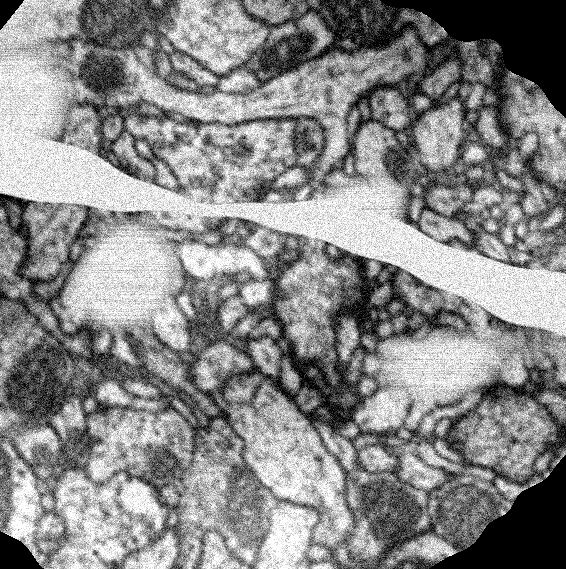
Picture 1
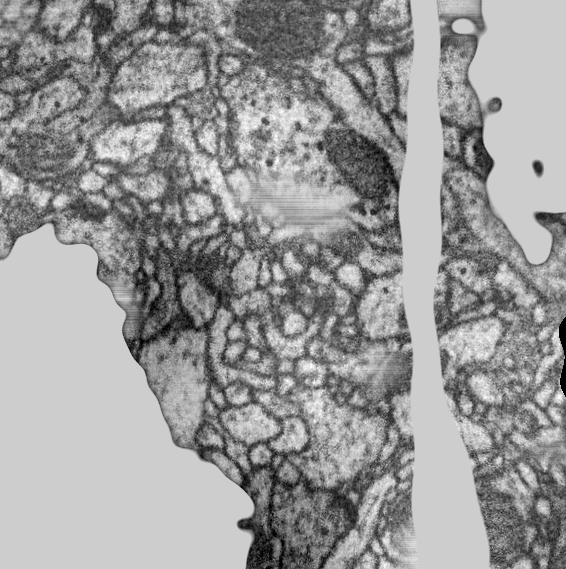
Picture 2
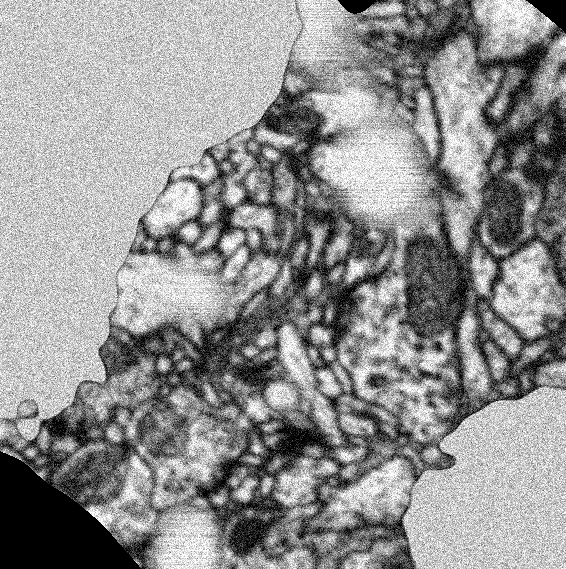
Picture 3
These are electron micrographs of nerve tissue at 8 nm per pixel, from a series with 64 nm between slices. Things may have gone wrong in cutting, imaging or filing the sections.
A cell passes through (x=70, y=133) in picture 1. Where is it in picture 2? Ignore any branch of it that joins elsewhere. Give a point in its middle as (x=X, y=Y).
(x=156, y=74)

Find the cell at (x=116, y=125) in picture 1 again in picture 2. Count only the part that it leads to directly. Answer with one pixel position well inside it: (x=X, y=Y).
(x=228, y=65)

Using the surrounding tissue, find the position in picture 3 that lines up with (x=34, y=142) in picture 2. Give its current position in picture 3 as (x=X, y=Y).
(x=252, y=545)

